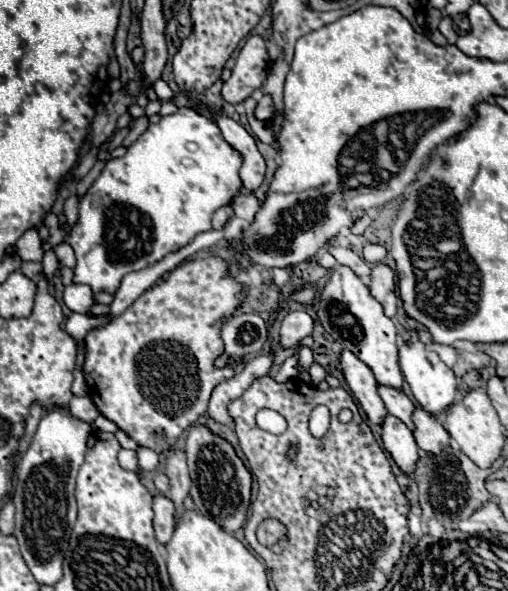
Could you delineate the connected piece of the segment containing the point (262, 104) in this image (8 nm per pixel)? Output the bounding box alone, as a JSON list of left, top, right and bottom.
[254,96,274,122]

